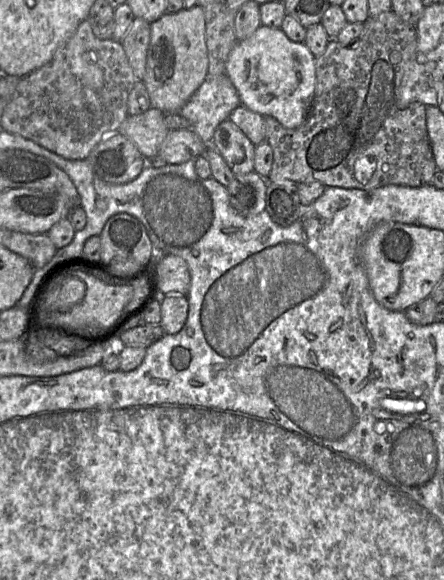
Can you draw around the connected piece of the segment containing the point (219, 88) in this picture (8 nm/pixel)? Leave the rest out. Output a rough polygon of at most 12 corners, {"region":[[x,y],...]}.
{"region":[[224,74],[209,76],[183,106],[205,145],[241,105]]}

